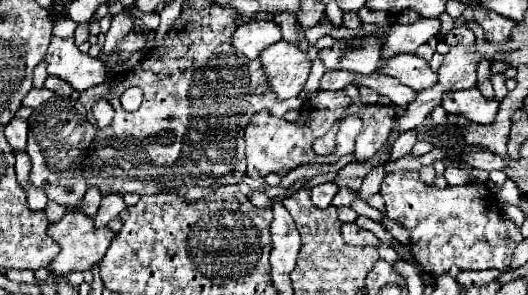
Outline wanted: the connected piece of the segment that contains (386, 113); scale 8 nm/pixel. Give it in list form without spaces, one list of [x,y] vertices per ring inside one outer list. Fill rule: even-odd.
[[[352,103],[348,113],[356,113],[364,121],[364,129],[356,137],[354,157],[358,163],[368,161],[386,143],[390,129],[394,127],[394,107],[392,105],[358,105]]]

